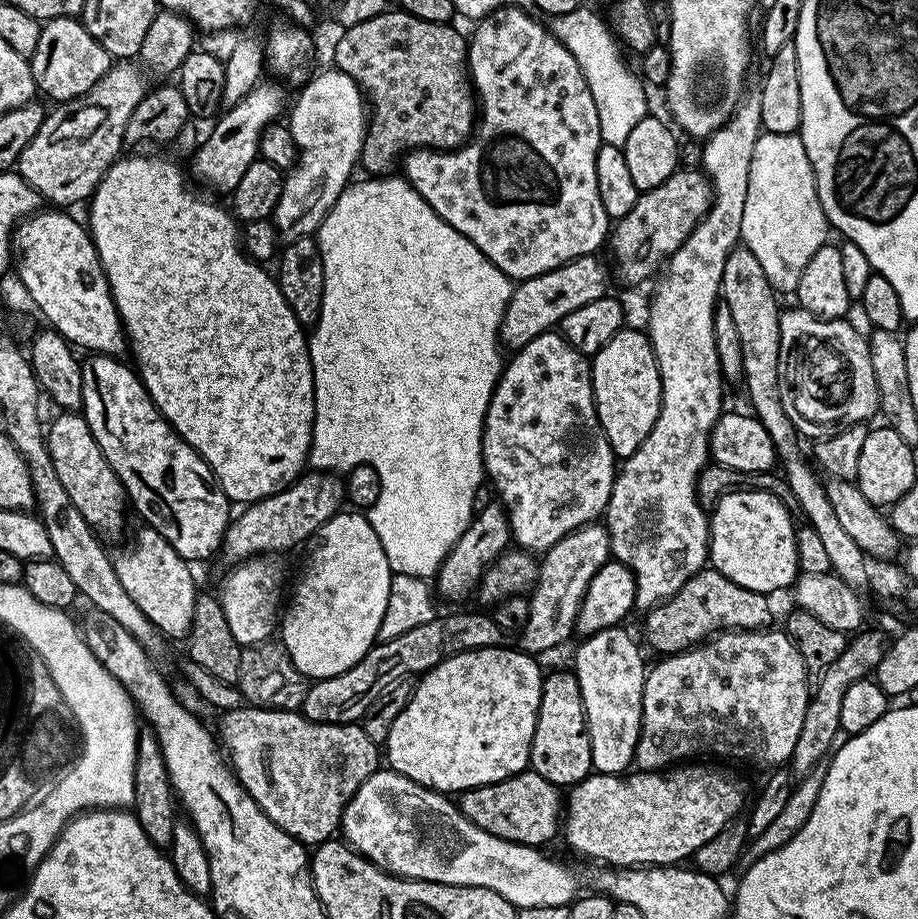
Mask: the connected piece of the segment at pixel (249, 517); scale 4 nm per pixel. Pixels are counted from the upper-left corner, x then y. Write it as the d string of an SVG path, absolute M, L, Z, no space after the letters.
M308 470L303 473L293 483L291 486L284 489L282 492L275 492L273 496L268 496L264 500L257 500L254 504L249 504L247 507L245 507L243 510L240 510L240 513L233 515L231 517L230 523L228 525L228 529L224 532L224 542L222 545L222 556L225 556L226 559L232 560L228 562L239 562L242 560L249 560L252 556L262 556L265 554L284 554L280 552L288 552L291 550L292 547L295 546L295 544L300 544L303 542L311 541L312 537L316 535L316 531L320 529L324 523L327 522L327 520L330 519L330 517L335 516L337 512L341 511L345 507L346 504L346 493L344 491L344 480L341 479L339 475L335 472L321 472L319 470Z

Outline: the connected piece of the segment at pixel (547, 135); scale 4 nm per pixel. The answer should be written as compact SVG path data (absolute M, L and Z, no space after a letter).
M519 6L510 8L499 8L475 25L476 28L470 32L468 46L468 69L469 77L472 81L474 95L482 109L482 115L473 131L472 139L462 148L451 150L433 150L430 148L417 148L409 151L403 157L402 175L409 184L426 198L426 202L444 219L454 230L458 230L498 270L502 270L505 276L513 281L529 280L546 270L554 270L558 266L568 264L579 256L591 256L597 251L596 247L600 243L605 243L610 232L610 217L602 206L602 198L598 194L598 170L596 169L596 155L602 143L600 138L600 127L598 126L598 110L594 106L594 94L590 94L590 86L586 86L586 78L574 62L574 54L562 46L562 42L552 33L551 27L547 23L539 24L528 12L523 12Z

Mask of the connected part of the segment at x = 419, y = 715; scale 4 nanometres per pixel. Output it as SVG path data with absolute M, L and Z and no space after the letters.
M504 647L475 648L469 652L451 656L443 660L438 666L434 666L429 672L423 673L415 681L412 697L408 699L408 704L402 710L402 714L398 714L398 718L394 718L394 726L390 726L390 734L382 745L383 755L385 757L388 755L387 767L391 771L418 782L423 788L433 788L436 792L445 794L459 794L468 791L470 788L481 788L487 784L496 784L498 781L510 778L529 767L532 755L532 739L538 722L538 710L540 709L540 699L542 698L544 676L542 671L540 672L539 666L532 661L535 659L529 653L517 650L515 647L513 647L514 649Z

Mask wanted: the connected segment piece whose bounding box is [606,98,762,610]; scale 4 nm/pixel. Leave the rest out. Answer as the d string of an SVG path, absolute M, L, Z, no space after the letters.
M759 99L747 100L737 104L732 117L715 134L703 141L704 153L700 162L702 171L712 186L712 204L696 229L684 239L682 246L678 246L676 253L668 257L668 273L659 277L661 280L656 288L656 297L648 308L646 335L651 340L656 360L660 363L660 413L650 434L646 434L646 442L642 442L642 446L638 446L638 450L634 450L634 454L619 465L606 509L606 527L612 556L621 560L636 575L636 608L640 610L647 610L667 600L695 572L709 563L710 520L705 509L696 501L696 480L700 471L709 463L708 437L712 435L712 428L722 414L720 399L724 396L725 385L722 383L714 342L714 314L721 299L722 270L726 267L730 250L737 247L740 240L742 210L746 206L746 186L750 186L750 158L754 158L754 142L758 142L762 131Z

